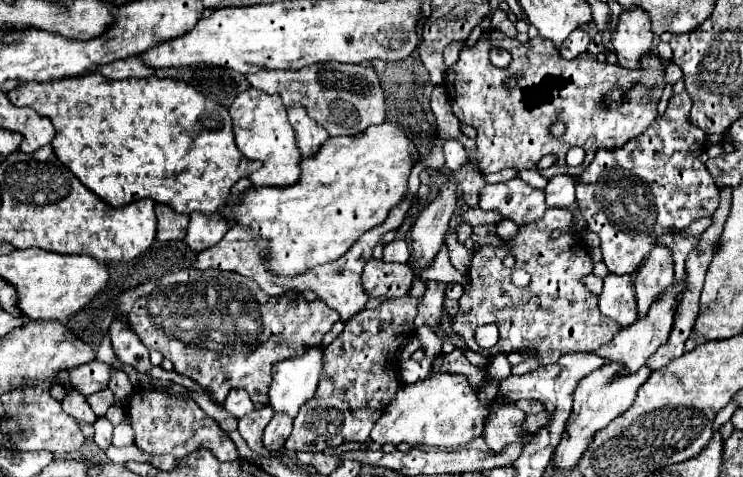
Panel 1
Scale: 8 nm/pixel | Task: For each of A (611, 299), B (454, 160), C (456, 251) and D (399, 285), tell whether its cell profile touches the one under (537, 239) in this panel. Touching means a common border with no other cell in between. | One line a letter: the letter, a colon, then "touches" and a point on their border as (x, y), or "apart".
A: touches (606, 314)
B: apart
C: touches (470, 263)
D: apart

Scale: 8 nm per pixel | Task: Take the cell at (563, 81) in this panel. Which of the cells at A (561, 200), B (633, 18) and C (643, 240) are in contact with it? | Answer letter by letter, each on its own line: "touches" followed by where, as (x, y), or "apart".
A: touches (565, 173)
B: touches (639, 63)
C: touches (618, 146)

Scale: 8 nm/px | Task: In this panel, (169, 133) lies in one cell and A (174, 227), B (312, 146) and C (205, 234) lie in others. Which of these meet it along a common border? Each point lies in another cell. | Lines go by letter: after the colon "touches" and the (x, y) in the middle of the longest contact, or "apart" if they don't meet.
A: touches (172, 208)
B: apart
C: touches (203, 212)

